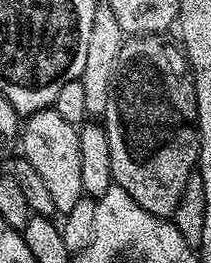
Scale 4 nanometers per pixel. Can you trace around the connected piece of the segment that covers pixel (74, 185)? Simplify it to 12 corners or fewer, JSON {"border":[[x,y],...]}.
{"border":[[52,107],[29,114],[20,153],[57,212],[84,196],[79,130]]}

